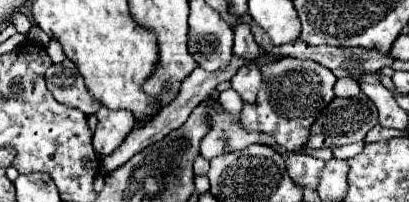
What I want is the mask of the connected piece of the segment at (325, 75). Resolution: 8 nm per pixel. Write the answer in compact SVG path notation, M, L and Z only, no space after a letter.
M281 57L273 65L261 67L263 85L259 91L259 101L255 105L245 105L241 111L241 121L249 131L261 131L275 137L279 145L289 151L299 151L309 135L309 127L315 117L327 107L333 93L337 77L323 65L315 61L301 61L293 57Z

